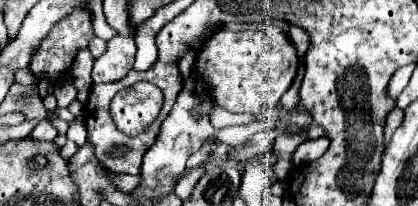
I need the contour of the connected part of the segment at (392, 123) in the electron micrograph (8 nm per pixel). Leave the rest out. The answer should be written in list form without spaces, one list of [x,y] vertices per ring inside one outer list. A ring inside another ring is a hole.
[[[392,109],[384,127],[384,143],[390,143],[390,135],[400,127],[400,123],[402,123],[402,109]]]

